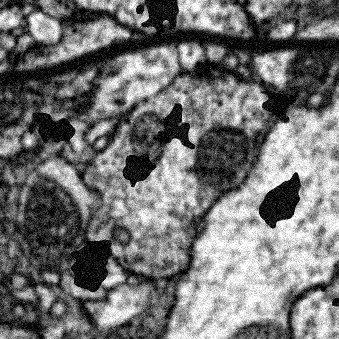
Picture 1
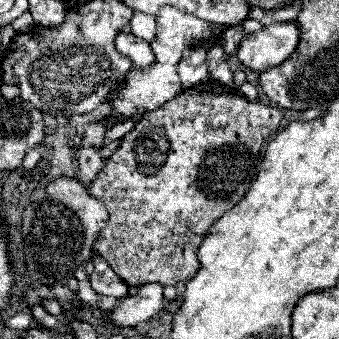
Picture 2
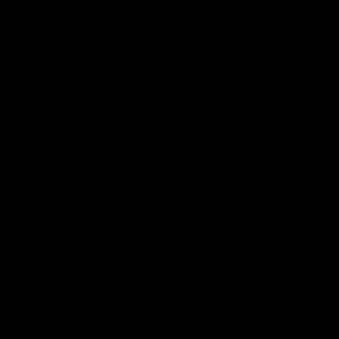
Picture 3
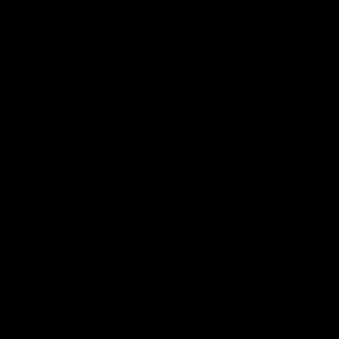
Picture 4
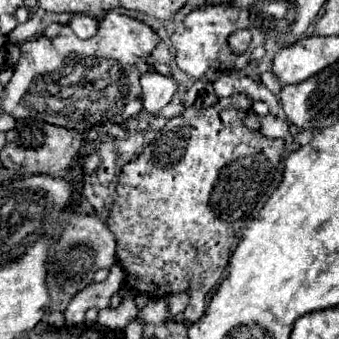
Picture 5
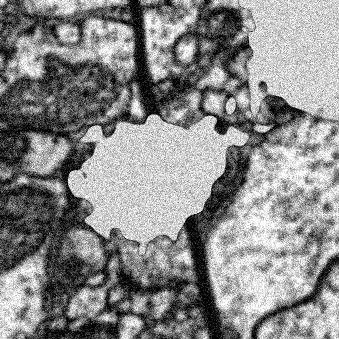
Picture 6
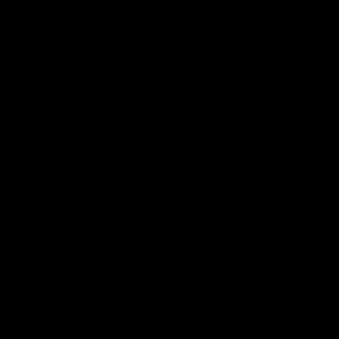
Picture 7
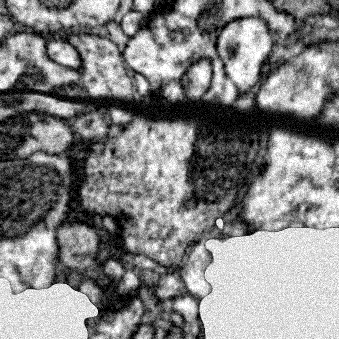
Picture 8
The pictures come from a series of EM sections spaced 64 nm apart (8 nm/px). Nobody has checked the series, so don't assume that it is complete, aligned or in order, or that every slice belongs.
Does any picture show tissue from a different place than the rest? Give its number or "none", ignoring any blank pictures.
none

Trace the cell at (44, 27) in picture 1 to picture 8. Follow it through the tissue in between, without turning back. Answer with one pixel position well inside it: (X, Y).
(63, 52)

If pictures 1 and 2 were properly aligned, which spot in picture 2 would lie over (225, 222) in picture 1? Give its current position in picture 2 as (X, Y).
(226, 233)

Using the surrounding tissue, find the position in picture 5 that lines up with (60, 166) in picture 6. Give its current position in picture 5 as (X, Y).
(77, 160)

